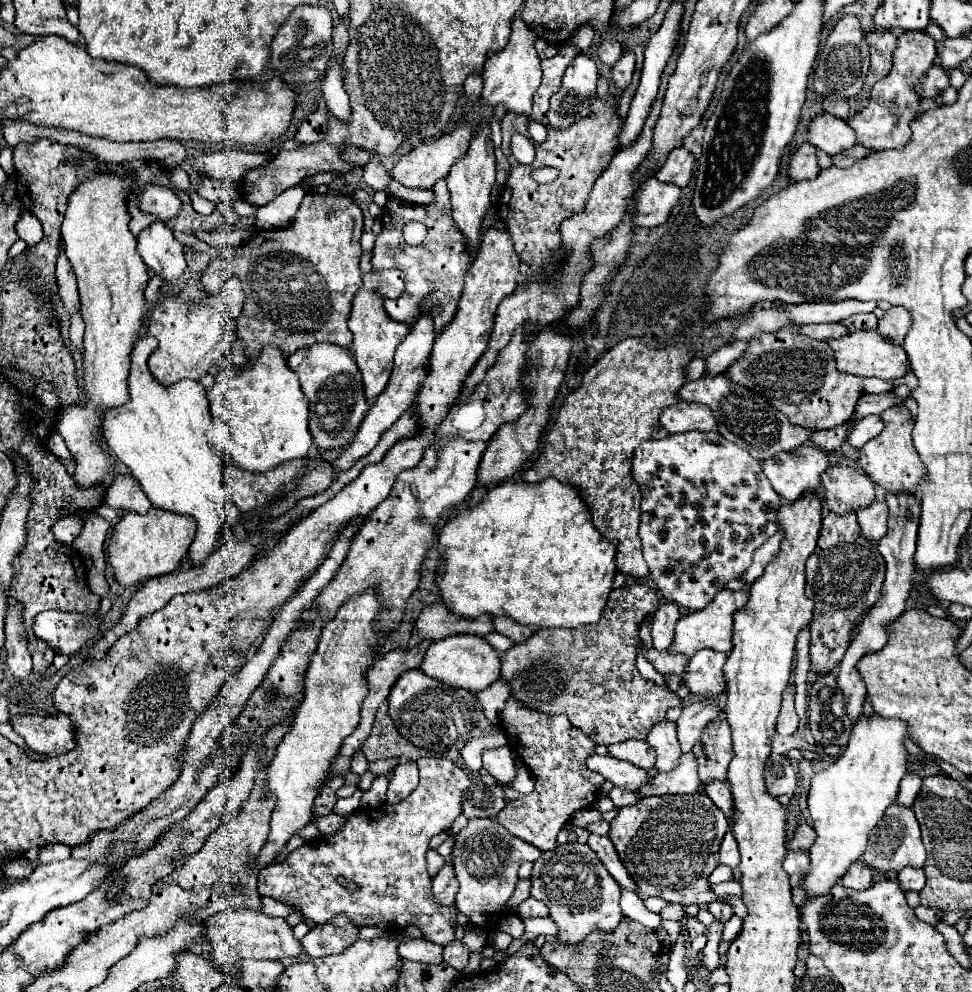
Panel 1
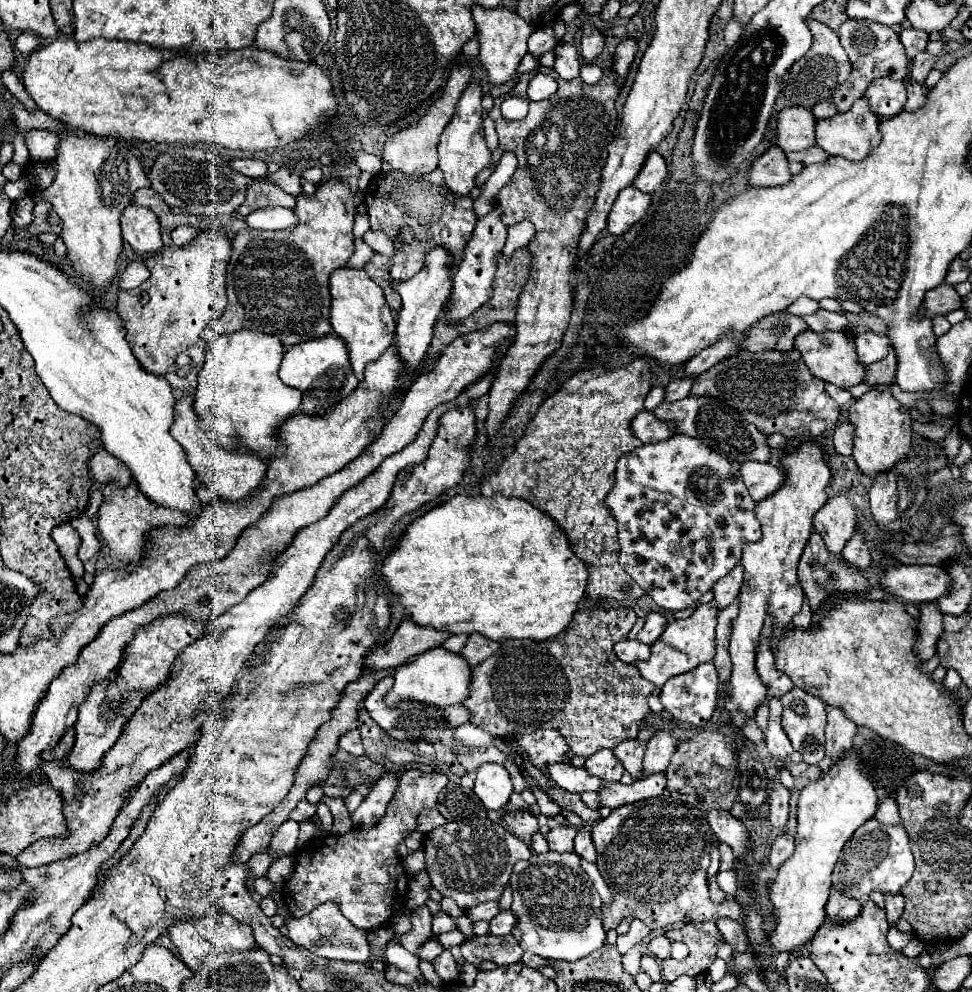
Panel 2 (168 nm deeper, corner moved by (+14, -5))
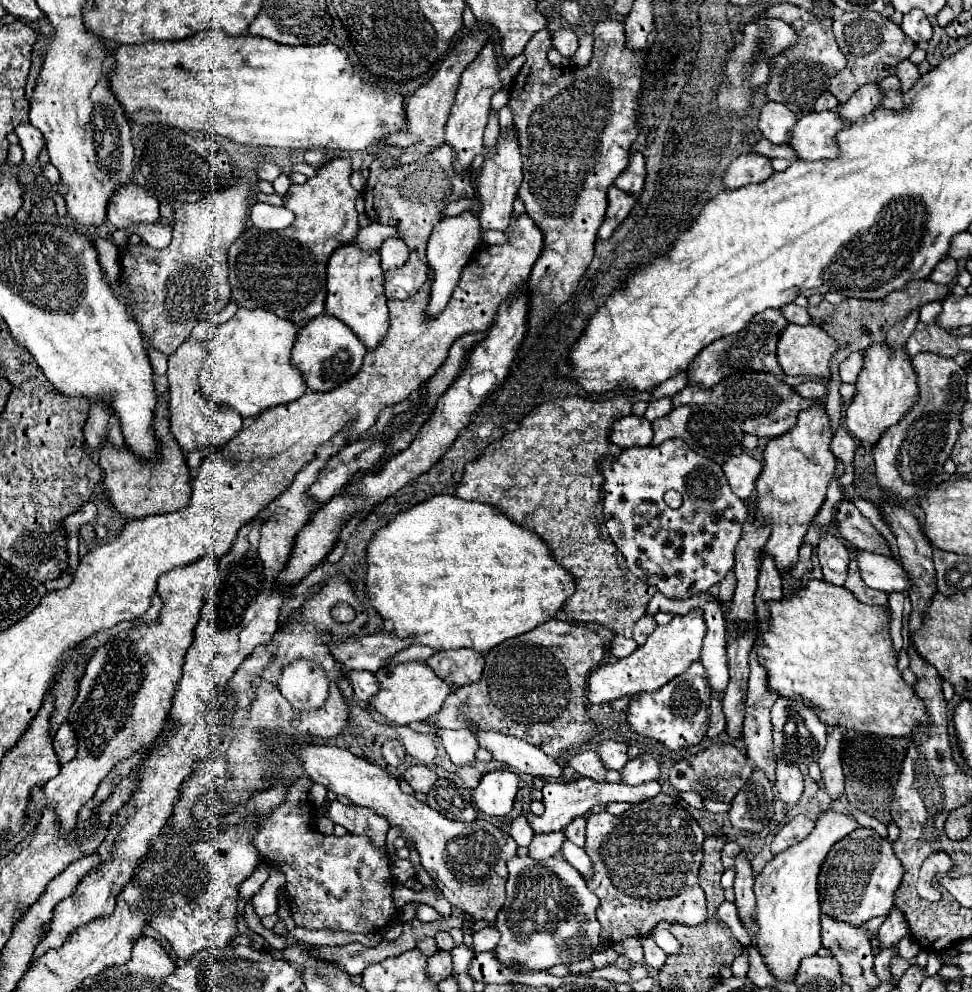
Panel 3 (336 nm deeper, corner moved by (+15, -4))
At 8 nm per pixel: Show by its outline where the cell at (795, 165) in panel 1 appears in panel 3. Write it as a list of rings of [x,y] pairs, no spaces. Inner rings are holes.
[[[744,154],[744,156],[738,156],[726,168],[726,172],[722,176],[722,182],[724,182],[724,188],[736,190],[740,186],[764,182],[772,172],[774,170],[772,170],[770,160],[766,156],[760,156],[760,154]]]

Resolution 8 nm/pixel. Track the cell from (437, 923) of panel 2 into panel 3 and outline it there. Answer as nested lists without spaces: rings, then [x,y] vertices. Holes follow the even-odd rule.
[[[418,904],[416,918],[420,922],[434,922],[434,920],[440,920],[440,914],[432,906],[428,906],[428,904]]]

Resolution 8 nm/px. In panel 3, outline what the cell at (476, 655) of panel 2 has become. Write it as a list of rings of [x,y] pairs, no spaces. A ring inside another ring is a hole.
[[[446,650],[432,654],[426,664],[452,686],[468,686],[480,680],[484,670],[484,656],[480,652],[464,650]]]

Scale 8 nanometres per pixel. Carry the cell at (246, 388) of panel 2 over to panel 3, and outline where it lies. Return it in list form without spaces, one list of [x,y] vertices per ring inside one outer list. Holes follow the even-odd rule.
[[[238,308],[236,314],[216,326],[208,340],[208,358],[200,370],[204,394],[218,406],[230,406],[244,418],[254,418],[262,410],[298,400],[306,392],[304,378],[290,364],[296,340],[296,324],[268,310]]]

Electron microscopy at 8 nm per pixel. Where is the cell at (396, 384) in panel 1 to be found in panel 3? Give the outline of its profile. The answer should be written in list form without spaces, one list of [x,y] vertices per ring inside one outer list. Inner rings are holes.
[[[466,210],[454,218],[442,218],[440,224],[436,224],[434,232],[430,234],[430,240],[428,240],[428,266],[434,270],[434,282],[432,282],[432,292],[430,292],[430,304],[428,304],[428,314],[430,316],[438,316],[448,300],[450,300],[450,294],[452,290],[456,288],[458,280],[460,280],[460,274],[462,274],[462,268],[468,264],[472,252],[476,250],[476,246],[480,244],[480,220],[474,212]]]

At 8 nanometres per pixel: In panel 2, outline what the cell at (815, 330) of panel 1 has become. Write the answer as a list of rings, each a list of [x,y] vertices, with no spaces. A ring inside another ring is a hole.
[[[787,313],[767,315],[749,329],[747,341],[741,345],[741,351],[791,351],[795,347],[795,337],[805,333],[807,329],[809,327],[801,317],[793,317]]]

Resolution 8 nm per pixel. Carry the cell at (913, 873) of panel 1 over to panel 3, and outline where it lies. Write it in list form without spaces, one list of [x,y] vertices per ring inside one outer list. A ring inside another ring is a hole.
[[[892,910],[886,918],[886,922],[876,932],[876,938],[880,940],[880,948],[892,948],[896,946],[904,936],[908,936],[908,922],[900,910]]]

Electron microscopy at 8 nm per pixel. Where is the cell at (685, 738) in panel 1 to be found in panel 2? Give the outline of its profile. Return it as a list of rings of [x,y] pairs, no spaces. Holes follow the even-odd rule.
[[[667,729],[657,731],[657,735],[651,737],[647,743],[647,753],[643,759],[643,775],[665,771],[675,749],[677,749],[677,739],[673,739],[673,735]]]

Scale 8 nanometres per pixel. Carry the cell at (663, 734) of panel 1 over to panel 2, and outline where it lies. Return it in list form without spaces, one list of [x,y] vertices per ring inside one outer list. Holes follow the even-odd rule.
[[[629,739],[629,741],[623,741],[621,745],[617,745],[613,751],[621,759],[625,771],[629,771],[633,779],[639,779],[641,777],[641,761],[645,755],[645,743],[639,739]]]

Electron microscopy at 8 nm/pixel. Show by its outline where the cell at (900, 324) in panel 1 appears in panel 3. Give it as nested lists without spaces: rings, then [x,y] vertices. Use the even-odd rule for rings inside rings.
[[[852,352],[852,354],[840,364],[840,378],[842,378],[842,382],[854,384],[856,378],[858,378],[858,374],[860,374],[860,370],[862,370],[862,364],[864,364],[862,352]]]

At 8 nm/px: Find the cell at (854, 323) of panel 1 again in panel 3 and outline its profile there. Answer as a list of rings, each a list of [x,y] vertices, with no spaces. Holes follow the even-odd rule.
[[[786,304],[780,310],[784,312],[784,318],[788,318],[788,322],[792,322],[792,324],[810,324],[812,322],[806,308],[800,308],[796,304]]]

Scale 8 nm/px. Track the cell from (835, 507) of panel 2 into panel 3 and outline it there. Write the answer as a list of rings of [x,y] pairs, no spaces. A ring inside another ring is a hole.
[[[826,534],[818,542],[818,558],[824,582],[830,582],[834,586],[844,586],[848,574],[848,560],[850,560],[848,546],[840,538]]]

